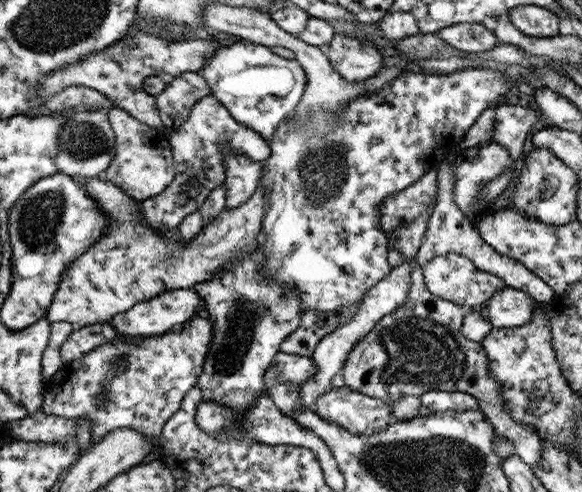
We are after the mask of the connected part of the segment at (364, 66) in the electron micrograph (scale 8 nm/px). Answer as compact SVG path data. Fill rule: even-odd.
M336 33L324 48L332 67L350 82L374 77L383 67L383 57L374 48L358 38Z

